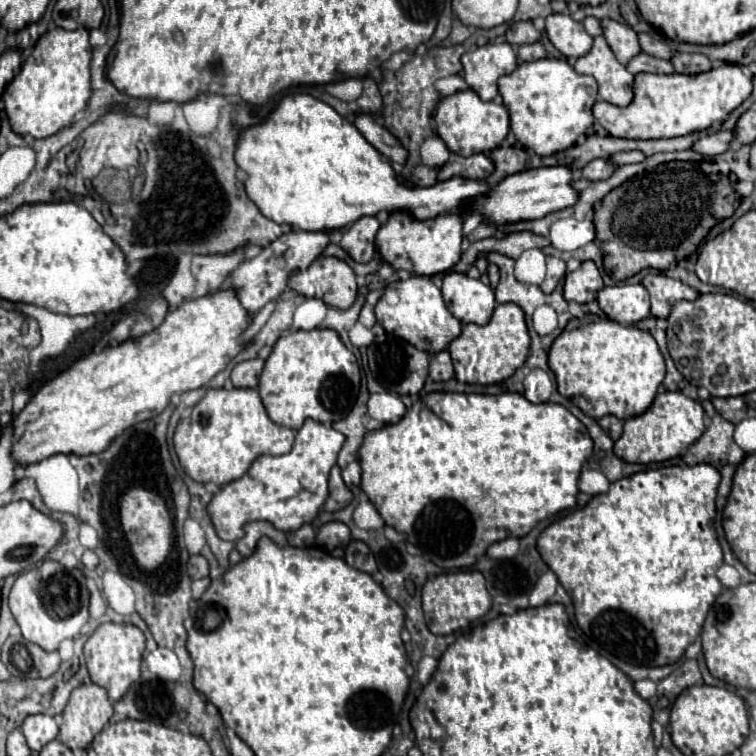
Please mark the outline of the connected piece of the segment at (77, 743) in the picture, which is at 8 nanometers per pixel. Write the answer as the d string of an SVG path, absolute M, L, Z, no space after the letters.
M95 683L77 687L63 711L59 741L69 749L87 749L93 737L109 723L113 705L107 691Z

